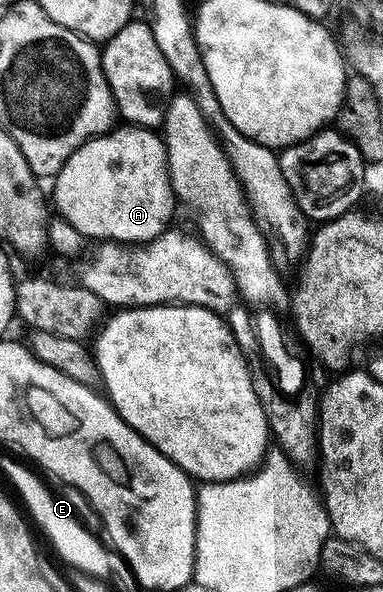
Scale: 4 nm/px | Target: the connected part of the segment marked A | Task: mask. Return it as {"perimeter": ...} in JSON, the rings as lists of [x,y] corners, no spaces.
{"perimeter":[[[119,126],[107,133],[106,136],[97,136],[94,140],[83,144],[65,162],[58,176],[54,177],[55,204],[59,207],[58,215],[71,223],[84,238],[95,239],[95,242],[146,242],[157,238],[162,232],[168,231],[171,220],[171,211],[177,208],[177,196],[171,190],[171,174],[167,170],[167,146],[162,135],[156,134],[152,129],[138,126]]]}

